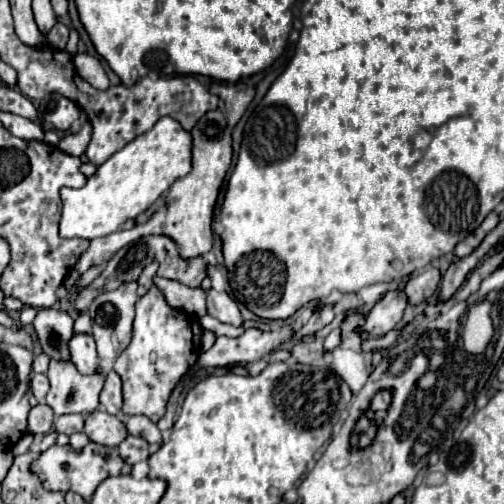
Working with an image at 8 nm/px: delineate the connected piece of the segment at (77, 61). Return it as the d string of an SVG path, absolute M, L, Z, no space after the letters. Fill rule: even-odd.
M78 54L74 58L74 68L76 68L76 74L82 80L86 80L90 86L94 86L96 90L106 90L110 86L100 60L96 60L94 56L90 56L90 54Z

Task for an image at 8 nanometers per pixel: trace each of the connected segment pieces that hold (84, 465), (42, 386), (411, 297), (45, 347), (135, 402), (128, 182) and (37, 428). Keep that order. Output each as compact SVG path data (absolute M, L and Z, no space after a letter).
M90 442L80 454L74 452L70 446L58 446L54 444L52 448L48 448L46 452L40 454L40 458L32 464L34 472L38 472L42 476L42 482L46 484L46 488L54 490L54 492L76 492L80 494L86 502L92 500L94 490L98 488L98 484L110 476L120 476L120 474L130 474L130 466L118 456L118 452L114 448L106 448L100 444Z
M34 374L34 376L32 376L32 394L34 394L40 402L44 402L48 388L50 388L50 384L48 384L46 374Z
M430 266L428 270L424 270L420 274L414 274L404 288L408 302L412 306L418 306L422 302L432 300L438 290L438 284L440 284L440 270L434 266Z
M38 310L32 326L36 330L38 342L42 346L42 352L48 354L50 360L70 360L68 350L68 338L72 338L74 320L66 312L54 312L54 310Z
M152 286L136 304L134 334L128 348L118 356L114 370L124 384L124 414L144 414L152 422L158 422L168 398L180 378L196 364L200 356L202 326L198 320L176 320L176 310L170 308L156 286Z
M164 116L154 124L154 128L130 144L126 144L122 150L118 150L114 156L110 156L94 176L88 178L86 186L74 190L74 188L62 188L62 218L60 218L60 236L62 238L86 238L94 240L98 236L108 236L122 228L122 224L130 218L136 218L142 214L162 192L166 192L174 180L186 176L192 168L192 136L186 132L174 118Z
M38 404L28 414L28 432L30 434L48 434L52 430L54 414L46 404Z

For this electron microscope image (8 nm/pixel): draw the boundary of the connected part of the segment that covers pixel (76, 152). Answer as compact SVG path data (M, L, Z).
M86 122L86 124L80 128L80 132L68 134L66 138L62 138L60 144L58 144L58 148L60 148L62 152L70 154L70 156L82 156L82 154L86 152L86 146L88 146L88 142L90 142L90 136L92 136L92 126Z

